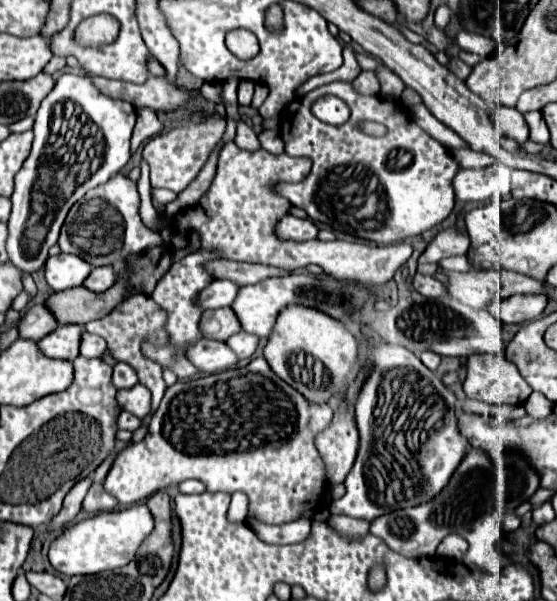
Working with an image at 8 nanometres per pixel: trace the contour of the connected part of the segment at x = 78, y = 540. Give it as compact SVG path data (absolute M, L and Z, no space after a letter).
M134 504L116 512L98 512L82 522L76 522L62 530L62 534L50 544L50 564L56 572L66 576L76 574L98 574L104 570L114 570L126 566L142 540L152 532L154 520L146 504Z

